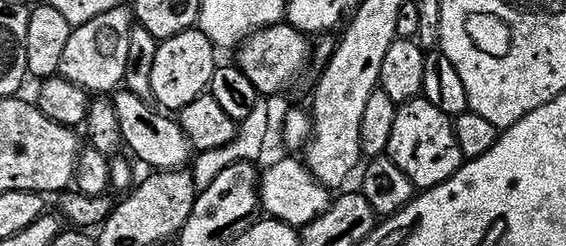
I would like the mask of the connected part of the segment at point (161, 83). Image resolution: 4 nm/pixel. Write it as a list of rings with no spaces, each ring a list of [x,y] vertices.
[[[196,26],[159,41],[154,54],[154,66],[150,70],[152,100],[161,109],[179,110],[186,106],[186,102],[194,102],[194,98],[205,95],[211,85],[214,70],[218,67],[216,55],[218,52],[212,39]]]

